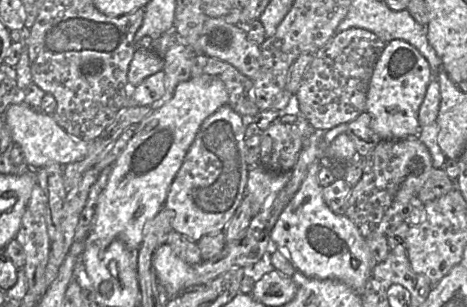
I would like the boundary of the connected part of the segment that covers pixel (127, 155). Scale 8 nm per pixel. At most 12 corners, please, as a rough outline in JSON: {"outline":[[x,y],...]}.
{"outline":[[191,77],[112,165],[90,240],[138,250],[202,123],[227,102]]}

